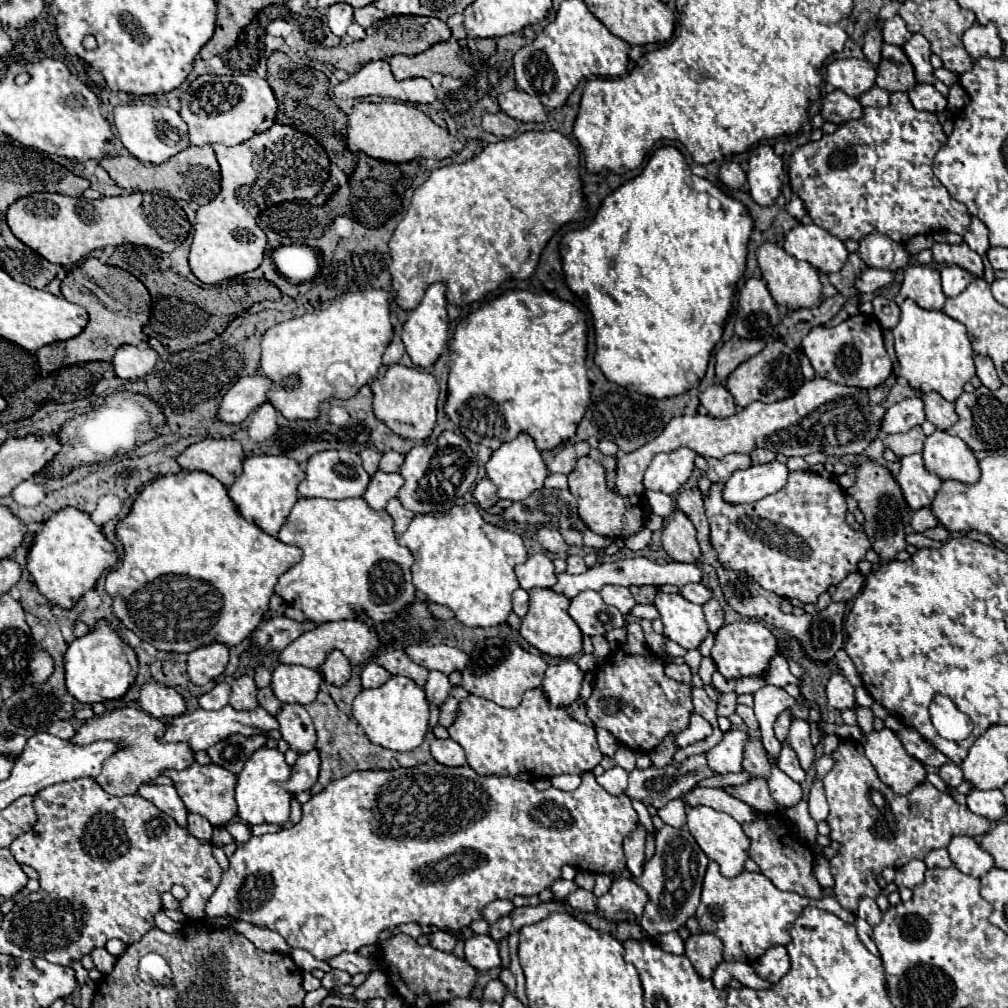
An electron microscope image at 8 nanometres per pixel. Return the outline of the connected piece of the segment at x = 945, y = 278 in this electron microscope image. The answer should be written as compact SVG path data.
M945 265L945 267L941 267L941 283L943 283L943 293L947 297L959 295L963 289L967 289L967 285L971 281L973 281L973 275L967 273L959 265Z

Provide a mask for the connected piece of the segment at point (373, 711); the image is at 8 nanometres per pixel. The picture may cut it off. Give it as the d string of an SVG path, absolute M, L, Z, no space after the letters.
M391 675L381 687L363 689L355 697L353 717L373 743L393 751L411 751L423 743L429 731L429 701L425 697L425 689L415 685L415 681L409 677Z

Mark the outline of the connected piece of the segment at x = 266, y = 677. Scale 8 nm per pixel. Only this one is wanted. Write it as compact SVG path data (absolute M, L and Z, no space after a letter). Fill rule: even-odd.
M261 663L255 667L255 675L253 677L255 677L257 687L267 687L271 683L271 671L267 667L263 667Z

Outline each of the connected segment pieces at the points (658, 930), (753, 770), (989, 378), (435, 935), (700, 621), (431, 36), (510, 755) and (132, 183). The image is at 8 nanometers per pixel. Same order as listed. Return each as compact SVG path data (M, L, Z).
M663 825L663 829L657 833L655 855L649 861L645 861L643 873L637 879L637 883L649 895L641 919L641 927L649 937L659 937L663 933L677 931L681 925L685 925L687 917L695 915L707 863L707 855L701 851L701 847L687 829L673 829L671 825Z
M751 739L747 749L745 749L745 759L743 759L743 769L749 771L753 777L769 777L769 761L767 753L763 749L763 741Z
M975 355L975 367L977 367L977 377L981 379L981 383L985 387L989 387L991 391L999 389L1001 387L1001 381L997 377L997 371L995 371L995 365L989 357L983 357L983 355Z
M429 931L425 933L429 937L429 945L435 945L435 949L443 949L445 953L451 953L453 947L455 947L455 937L449 935L449 933L443 933L443 931Z
M659 591L655 607L665 625L665 635L685 649L697 649L709 633L703 607L687 601L681 593Z
M393 15L393 17L387 17L387 19L375 21L367 29L367 37L361 39L361 41L355 41L355 43L345 45L345 47L341 47L341 45L329 47L329 49L317 47L317 49L307 51L307 55L311 59L315 59L315 61L329 63L329 65L333 65L337 69L343 69L343 71L347 71L351 75L351 73L357 73L365 63L369 63L373 59L387 59L387 57L393 57L393 55L399 55L399 53L417 55L417 53L427 51L435 43L441 43L441 41L447 41L447 39L451 39L451 29L447 27L445 21L441 21L437 17Z
M541 687L527 691L515 709L503 709L493 701L469 695L459 703L457 717L447 731L463 747L469 767L479 775L513 775L537 781L561 773L583 775L603 759L595 727L569 717L567 707L551 705Z
M189 145L183 153L177 153L175 157L171 157L171 161L163 163L163 165L147 165L141 163L139 159L127 155L117 155L117 157L103 157L99 161L99 165L111 175L111 179L123 187L123 189L137 189L137 191L167 191L169 195L183 199L183 201L195 201L199 205L209 203L211 199L217 197L219 193L219 165L215 159L215 151L211 145L203 145L203 147L195 147Z

